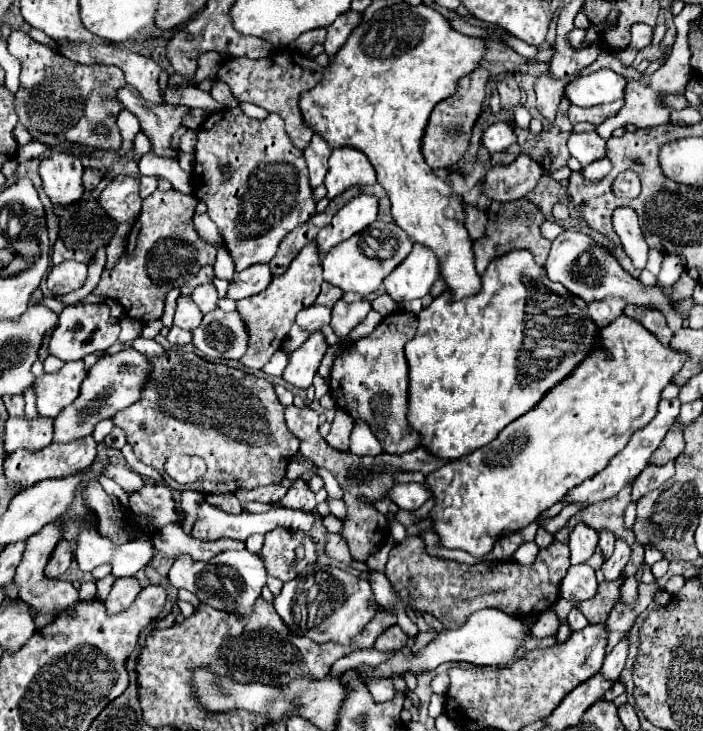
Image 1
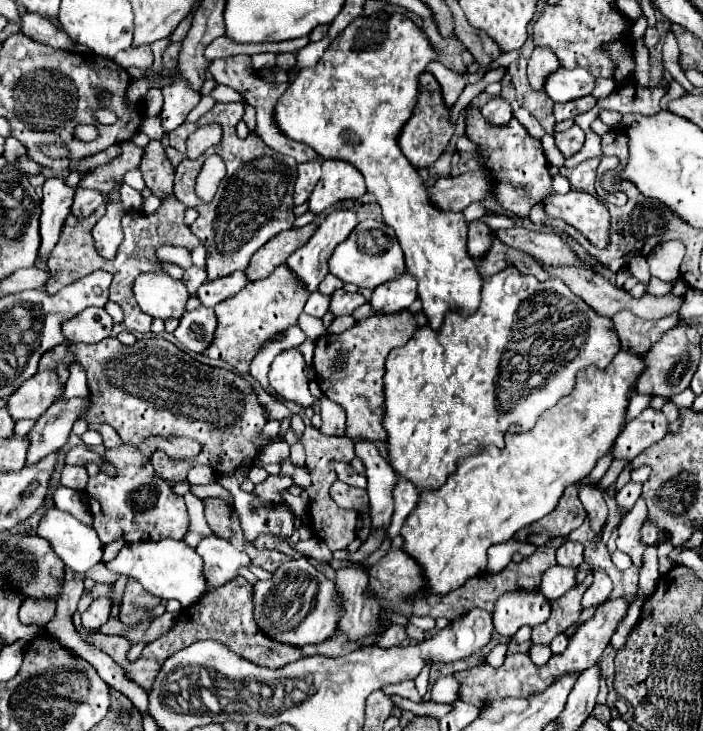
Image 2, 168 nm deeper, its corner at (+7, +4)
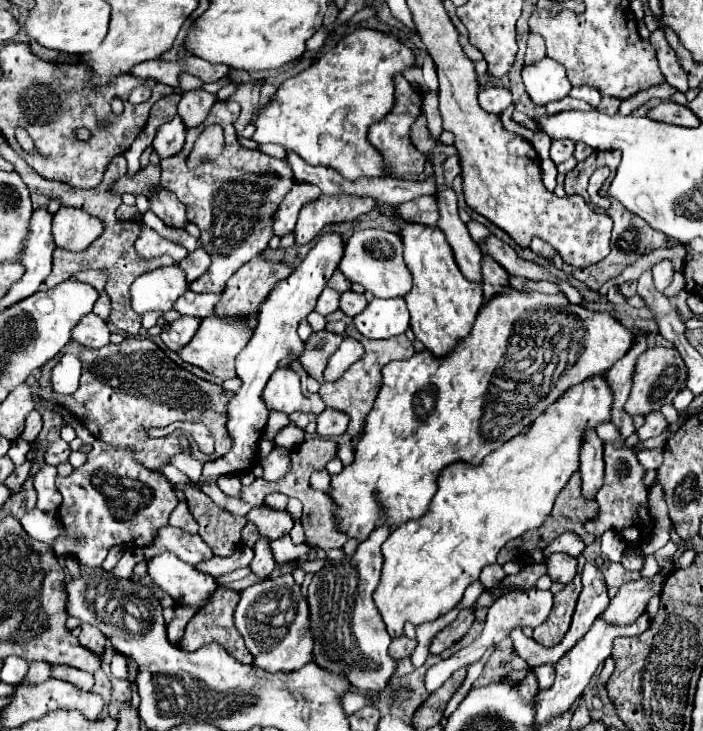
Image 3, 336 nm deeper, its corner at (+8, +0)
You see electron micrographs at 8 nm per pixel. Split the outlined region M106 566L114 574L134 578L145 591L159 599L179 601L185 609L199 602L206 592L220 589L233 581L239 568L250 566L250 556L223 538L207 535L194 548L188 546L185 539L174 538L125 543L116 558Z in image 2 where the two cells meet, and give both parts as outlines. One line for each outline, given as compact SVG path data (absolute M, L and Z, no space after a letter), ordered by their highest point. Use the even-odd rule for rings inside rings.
M215 535L202 537L194 551L203 561L208 591L220 589L238 576L239 568L250 566L250 556L246 552Z
M185 539L125 543L116 558L106 566L114 574L134 578L145 591L159 599L179 601L182 609L193 606L208 592L203 561L197 551L187 545Z

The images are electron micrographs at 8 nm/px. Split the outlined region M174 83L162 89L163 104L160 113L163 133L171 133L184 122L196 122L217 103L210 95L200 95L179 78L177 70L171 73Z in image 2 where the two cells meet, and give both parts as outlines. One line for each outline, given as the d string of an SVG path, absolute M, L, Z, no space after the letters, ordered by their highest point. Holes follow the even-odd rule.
M177 70L171 73L174 83L162 89L163 104L160 113L163 133L171 133L186 121L187 114L199 104L201 95L179 78Z
M202 95L199 101L199 104L187 114L188 116L185 122L196 122L201 116L207 114L207 112L209 112L217 103L210 95Z

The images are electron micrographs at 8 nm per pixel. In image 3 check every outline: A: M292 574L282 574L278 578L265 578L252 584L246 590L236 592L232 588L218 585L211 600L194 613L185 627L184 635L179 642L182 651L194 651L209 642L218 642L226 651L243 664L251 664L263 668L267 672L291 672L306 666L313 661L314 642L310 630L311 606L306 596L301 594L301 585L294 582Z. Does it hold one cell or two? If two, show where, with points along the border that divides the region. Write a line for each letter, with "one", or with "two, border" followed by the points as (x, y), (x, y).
A: two, border (241, 592), (233, 612), (233, 621), (243, 638), (245, 647), (251, 654), (253, 664)

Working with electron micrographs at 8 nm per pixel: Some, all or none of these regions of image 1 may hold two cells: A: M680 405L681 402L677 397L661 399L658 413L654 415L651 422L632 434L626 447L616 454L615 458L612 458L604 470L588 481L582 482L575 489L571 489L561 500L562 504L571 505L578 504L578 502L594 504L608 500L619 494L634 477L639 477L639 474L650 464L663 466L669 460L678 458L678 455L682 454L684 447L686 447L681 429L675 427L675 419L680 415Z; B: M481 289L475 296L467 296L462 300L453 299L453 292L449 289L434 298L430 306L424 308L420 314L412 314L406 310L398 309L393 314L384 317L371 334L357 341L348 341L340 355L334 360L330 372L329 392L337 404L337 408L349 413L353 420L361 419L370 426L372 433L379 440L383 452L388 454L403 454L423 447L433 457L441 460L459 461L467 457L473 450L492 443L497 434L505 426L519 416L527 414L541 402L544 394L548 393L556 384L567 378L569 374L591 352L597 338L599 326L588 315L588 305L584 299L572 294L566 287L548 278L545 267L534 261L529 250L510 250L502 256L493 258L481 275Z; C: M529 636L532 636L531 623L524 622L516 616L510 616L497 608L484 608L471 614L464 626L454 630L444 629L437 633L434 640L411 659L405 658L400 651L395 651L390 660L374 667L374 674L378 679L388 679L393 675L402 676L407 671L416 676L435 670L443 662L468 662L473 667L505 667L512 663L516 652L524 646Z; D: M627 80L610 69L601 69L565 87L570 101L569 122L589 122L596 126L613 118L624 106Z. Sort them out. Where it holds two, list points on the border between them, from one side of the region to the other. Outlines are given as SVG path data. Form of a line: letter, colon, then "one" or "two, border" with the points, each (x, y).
A: two, border (674, 425), (665, 433), (655, 452), (649, 458), (648, 461), (650, 463)
B: two, border (417, 315), (416, 332), (403, 350), (408, 367), (406, 421), (420, 435), (421, 446)
C: one
D: two, border (622, 100), (617, 99), (608, 103), (589, 106), (571, 105)

